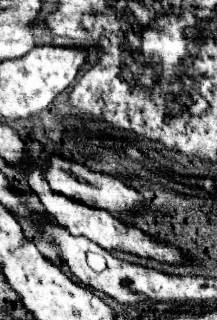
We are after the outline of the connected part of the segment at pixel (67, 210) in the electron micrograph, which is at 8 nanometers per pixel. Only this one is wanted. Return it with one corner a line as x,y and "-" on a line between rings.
30,166
30,172
26,174
26,178
28,178
28,186
40,196
46,212
50,216
54,216
56,220
60,220
60,224
64,224
64,228
68,228
68,232
72,232
76,236
86,236
88,240
96,242
104,250
118,248
118,250
124,250
124,252
132,252
132,254
138,254
138,256
144,256
144,258
154,258
158,262
168,262
168,264
182,264
184,262
184,256
178,248
168,246
168,244
158,244
152,238
148,238
144,232
140,232
138,228
120,224
112,214
108,214
100,208
90,208
76,198
68,198
60,192
50,190
48,184
44,184
44,178
40,176
40,166

